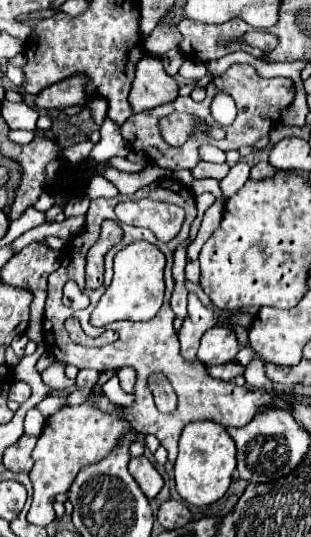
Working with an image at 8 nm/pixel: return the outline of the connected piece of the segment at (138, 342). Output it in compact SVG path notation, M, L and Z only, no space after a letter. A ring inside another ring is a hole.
M164 178L164 180L156 180L154 184L146 186L146 188L140 188L138 192L152 192L152 198L156 200L164 200L164 202L172 202L180 208L186 210L186 220L182 224L182 230L180 234L170 240L170 242L160 242L156 240L156 236L150 232L150 230L144 230L144 228L134 228L134 226L128 226L128 224L120 224L120 228L124 230L124 236L122 240L112 246L106 256L104 256L104 284L96 290L84 290L88 292L90 296L90 306L86 310L78 310L76 316L82 320L82 326L90 326L88 318L90 318L90 312L92 308L96 306L98 298L104 294L104 290L108 288L110 280L112 280L112 258L114 254L128 242L136 242L136 240L146 240L146 242L154 242L160 252L164 252L166 256L166 296L164 296L164 304L160 308L160 312L150 320L150 322L133 322L129 320L121 320L114 322L114 330L120 334L120 338L106 346L106 348L86 348L86 346L80 346L80 344L72 344L72 340L68 338L66 334L66 328L64 328L64 320L68 318L68 314L74 316L74 310L64 310L62 306L62 286L68 282L68 280L76 280L80 286L86 286L86 254L88 250L94 246L96 242L96 234L100 234L100 226L104 220L114 220L118 222L118 218L114 216L114 206L116 202L124 200L126 196L118 194L116 198L96 198L92 200L90 208L88 208L88 218L86 218L86 230L80 232L78 236L72 238L72 242L68 242L64 246L64 250L60 252L62 256L62 262L60 262L60 268L48 278L48 300L46 300L46 310L44 310L44 344L46 348L56 356L58 362L64 362L64 364L74 364L76 368L94 368L94 370L110 370L110 368L122 368L122 366L132 366L136 370L136 386L134 386L134 404L132 406L124 407L118 406L120 412L124 412L124 418L126 422L130 422L132 428L136 428L140 434L154 434L160 444L168 450L168 460L174 462L176 460L176 454L178 454L178 438L182 434L182 428L190 422L198 422L198 420L212 420L212 422L218 422L222 424L224 428L228 426L246 426L258 412L266 410L266 408L282 408L276 398L264 390L264 388L248 388L248 386L236 386L232 382L224 382L224 380L216 380L212 378L206 368L200 368L202 364L198 360L194 362L186 362L182 356L180 356L180 346L178 346L178 336L176 336L176 330L172 326L174 322L174 312L170 308L170 294L172 294L172 288L174 288L174 278L170 274L170 268L172 268L172 254L174 250L178 248L180 242L184 242L188 238L188 230L190 230L190 224L192 220L196 218L196 202L194 202L194 196L192 196L192 190L180 182L172 182L170 178ZM152 372L162 372L166 374L166 378L172 382L174 386L174 392L178 396L178 406L172 414L160 414L154 406L154 398L152 398L152 392L148 390L148 376Z

